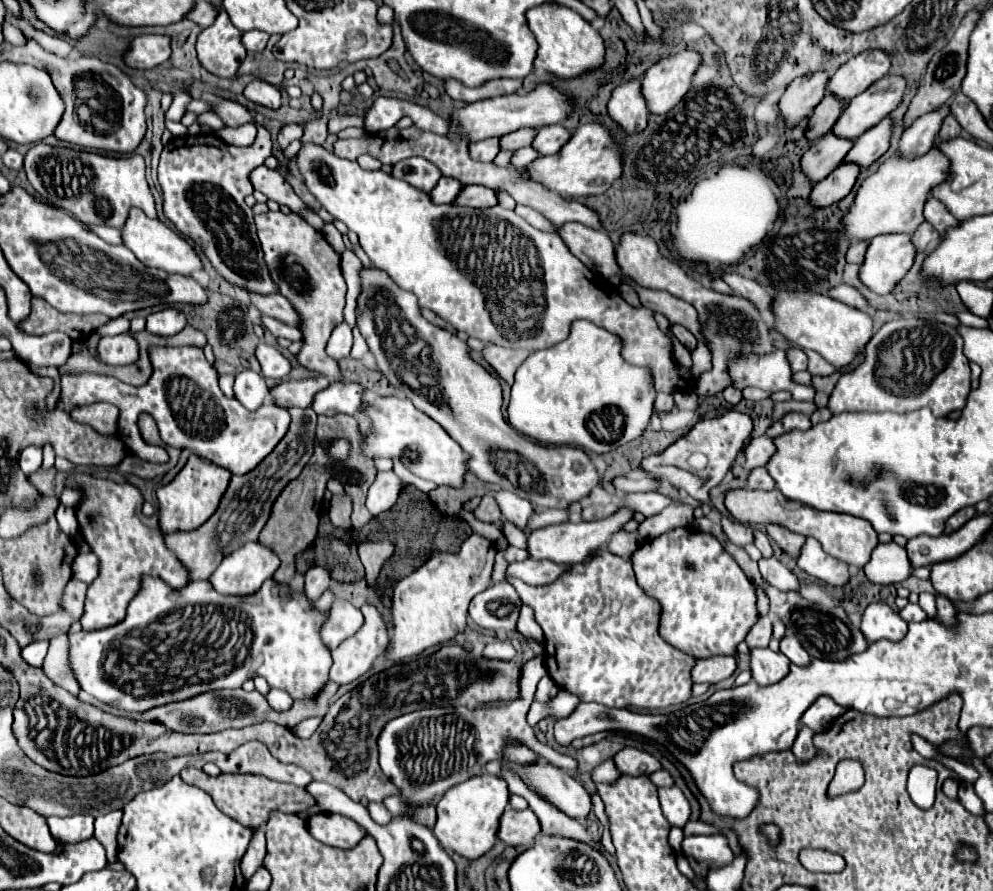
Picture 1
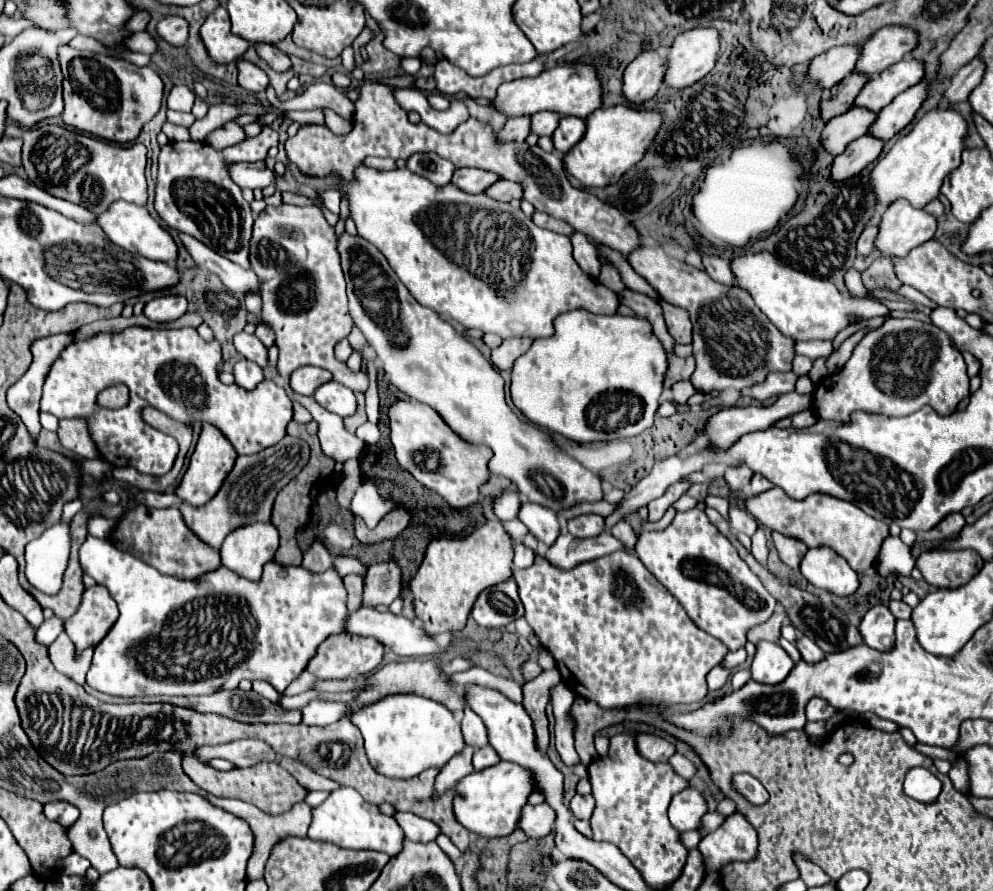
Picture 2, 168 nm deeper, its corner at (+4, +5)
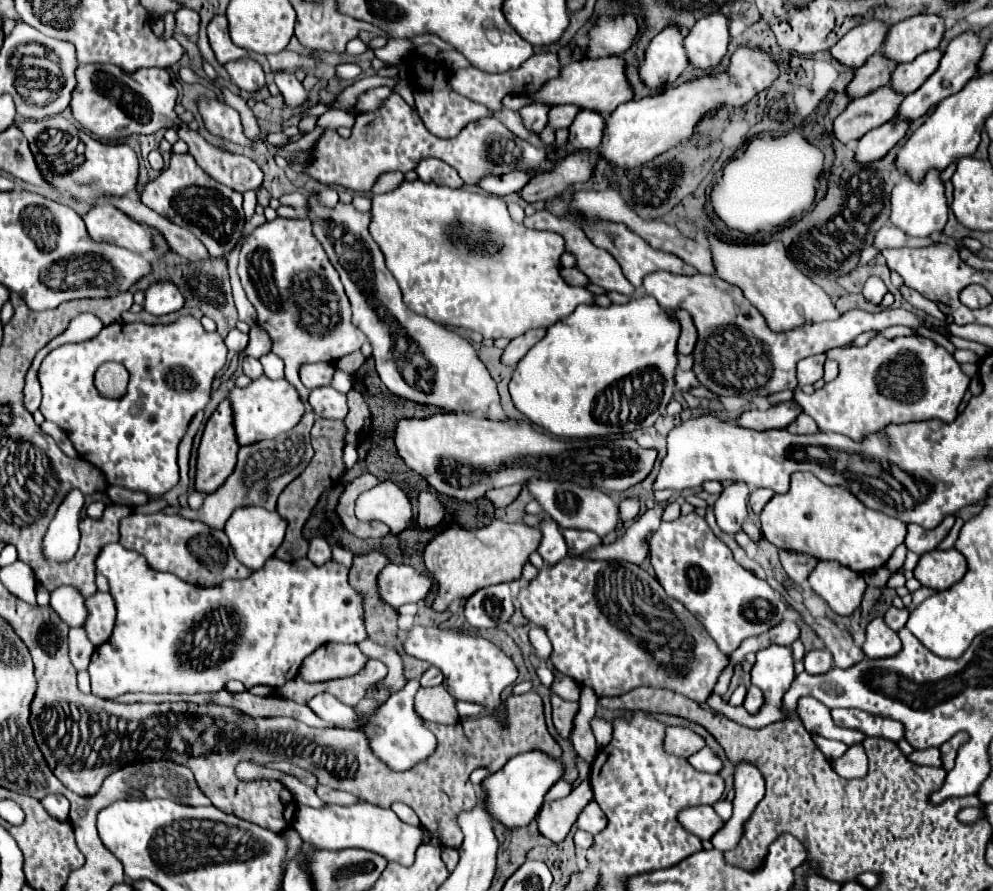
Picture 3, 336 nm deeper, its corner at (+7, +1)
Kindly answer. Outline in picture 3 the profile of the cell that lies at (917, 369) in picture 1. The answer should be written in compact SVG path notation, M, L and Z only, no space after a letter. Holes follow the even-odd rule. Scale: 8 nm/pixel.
M912 335L912 337L874 337L864 347L836 347L826 353L830 359L840 363L840 373L834 381L826 383L822 389L816 389L812 395L794 389L794 401L800 403L802 411L812 417L820 431L834 431L848 435L852 439L862 439L874 431L884 429L888 423L906 423L906 421L924 421L924 419L942 419L954 421L958 415L958 405L968 389L970 377L960 371L956 359L936 341Z

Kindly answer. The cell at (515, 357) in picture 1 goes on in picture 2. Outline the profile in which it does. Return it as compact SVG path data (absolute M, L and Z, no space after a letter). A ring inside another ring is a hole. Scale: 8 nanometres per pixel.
M511 337L511 339L505 339L497 349L491 351L493 365L503 369L503 371L511 369L515 359L521 357L531 347L531 343L533 343L531 337Z

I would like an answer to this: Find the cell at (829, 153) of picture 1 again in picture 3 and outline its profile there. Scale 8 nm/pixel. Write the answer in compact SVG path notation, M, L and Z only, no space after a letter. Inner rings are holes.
M888 85L860 99L852 99L850 105L834 119L834 137L840 143L858 141L868 131L890 121L904 97L894 93Z

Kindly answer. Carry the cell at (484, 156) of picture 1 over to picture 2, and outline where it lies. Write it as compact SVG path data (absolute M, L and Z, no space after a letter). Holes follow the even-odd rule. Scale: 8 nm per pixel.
M509 117L507 125L499 131L499 141L525 141L531 133L531 117Z

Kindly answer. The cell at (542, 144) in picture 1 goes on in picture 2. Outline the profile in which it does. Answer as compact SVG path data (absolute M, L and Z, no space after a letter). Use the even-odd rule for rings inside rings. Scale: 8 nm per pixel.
M563 117L557 131L553 133L555 149L567 153L569 149L573 149L573 145L577 145L577 141L581 141L583 135L585 135L585 119Z

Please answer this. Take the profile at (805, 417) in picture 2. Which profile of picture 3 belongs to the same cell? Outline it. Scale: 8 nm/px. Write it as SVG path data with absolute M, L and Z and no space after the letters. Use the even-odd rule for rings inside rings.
M800 413L794 423L796 423L796 433L816 433L818 431L814 421L806 413Z

